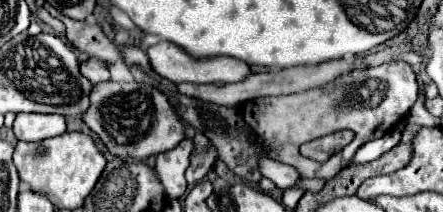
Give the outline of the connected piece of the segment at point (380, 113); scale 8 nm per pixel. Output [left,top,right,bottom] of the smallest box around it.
[245,60,417,182]

